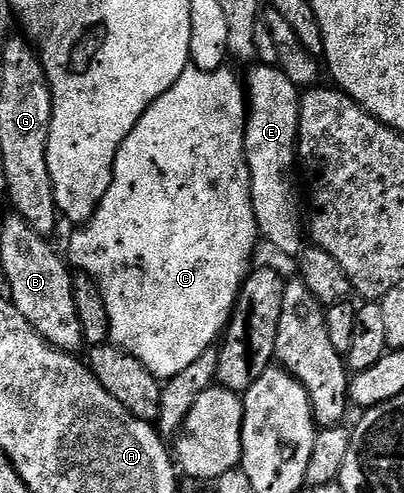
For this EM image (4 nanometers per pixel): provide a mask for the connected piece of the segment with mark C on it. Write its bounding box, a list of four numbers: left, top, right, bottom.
[66,66,260,382]

